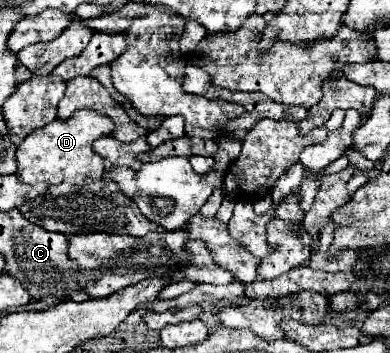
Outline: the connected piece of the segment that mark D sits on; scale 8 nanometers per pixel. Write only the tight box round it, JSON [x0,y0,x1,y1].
[17,110,113,186]

